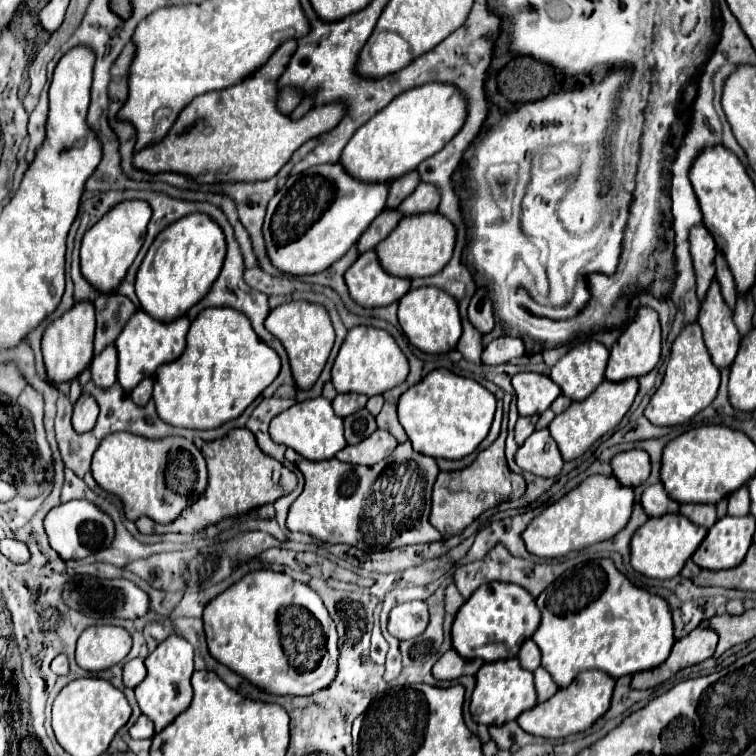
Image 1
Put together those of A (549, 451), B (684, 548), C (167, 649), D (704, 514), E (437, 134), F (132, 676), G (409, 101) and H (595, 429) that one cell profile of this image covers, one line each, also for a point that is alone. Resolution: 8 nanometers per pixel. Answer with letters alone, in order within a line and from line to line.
A
B
C
D
E G
F
H

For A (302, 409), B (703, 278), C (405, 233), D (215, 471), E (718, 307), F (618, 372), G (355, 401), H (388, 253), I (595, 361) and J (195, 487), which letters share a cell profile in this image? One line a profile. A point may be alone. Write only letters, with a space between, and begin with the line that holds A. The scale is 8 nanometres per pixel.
A
B
C H
D
E
F
G
I
J

